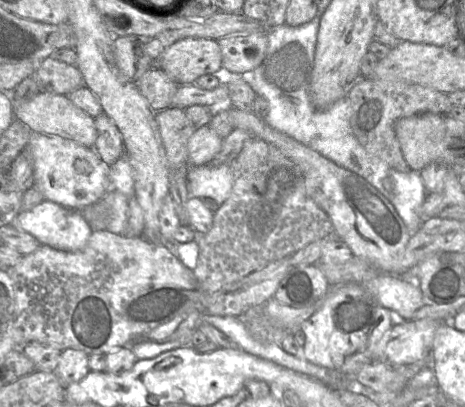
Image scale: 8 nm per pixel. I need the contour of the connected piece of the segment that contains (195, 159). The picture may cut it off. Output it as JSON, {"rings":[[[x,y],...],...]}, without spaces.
{"rings":[[[207,126],[198,127],[188,142],[189,168],[208,165],[222,147],[222,139]]]}

